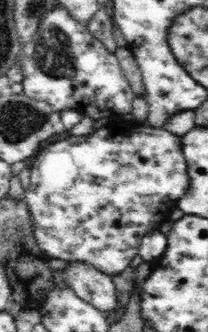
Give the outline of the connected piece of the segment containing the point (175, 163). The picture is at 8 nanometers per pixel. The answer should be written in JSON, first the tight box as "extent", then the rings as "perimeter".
{"extent":[24,123,189,276],"perimeter":[[[127,123],[121,131],[103,127],[90,135],[69,136],[43,147],[35,154],[29,169],[30,184],[24,190],[37,245],[50,258],[84,261],[109,276],[125,273],[137,257],[142,237],[158,230],[163,215],[189,189],[186,164],[181,137],[145,123]]]}

